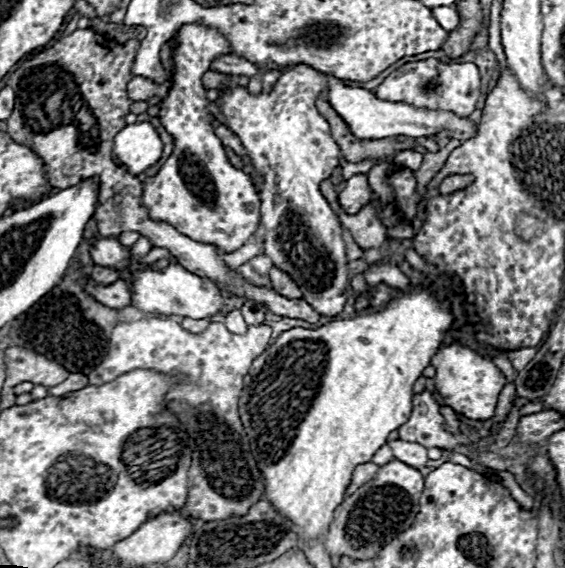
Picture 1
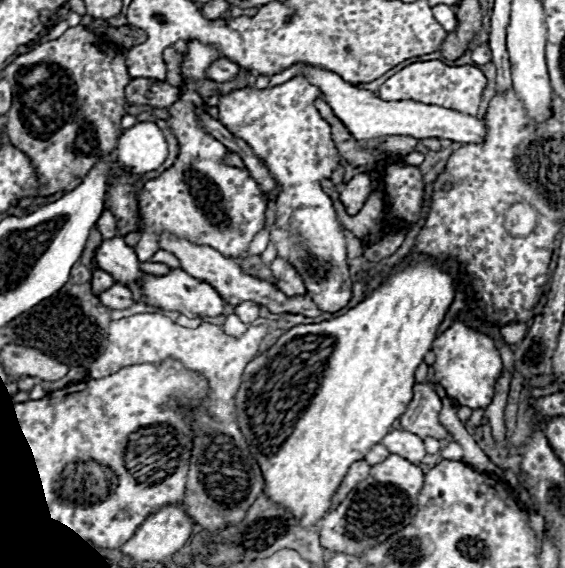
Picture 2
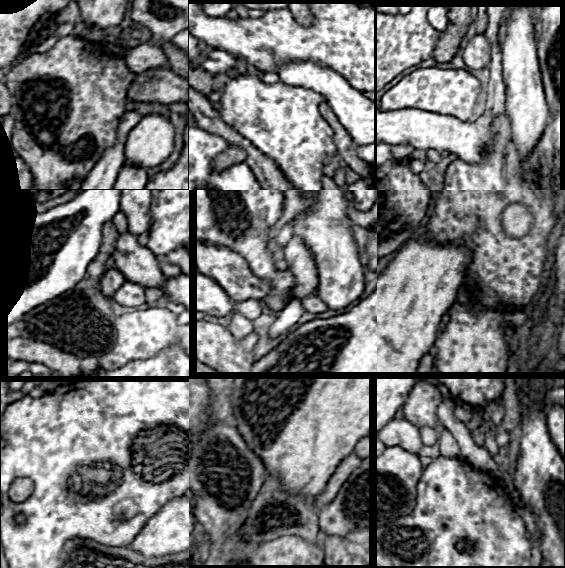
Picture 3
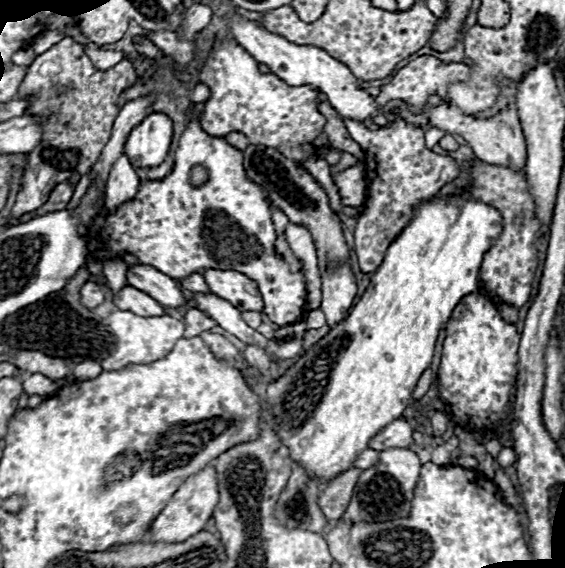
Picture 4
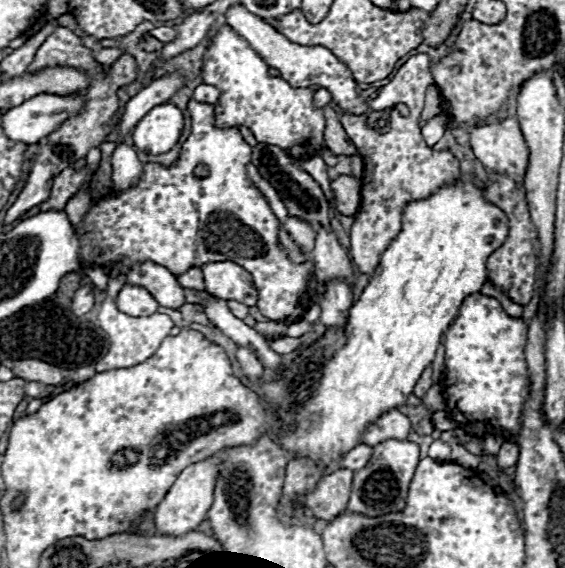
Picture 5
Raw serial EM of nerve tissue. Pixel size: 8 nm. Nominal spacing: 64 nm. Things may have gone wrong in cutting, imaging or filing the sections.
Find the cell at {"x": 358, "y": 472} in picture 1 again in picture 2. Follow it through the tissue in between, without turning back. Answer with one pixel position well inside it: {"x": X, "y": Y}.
{"x": 358, "y": 472}

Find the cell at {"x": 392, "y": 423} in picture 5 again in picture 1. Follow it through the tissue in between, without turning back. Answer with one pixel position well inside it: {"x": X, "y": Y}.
{"x": 414, "y": 454}

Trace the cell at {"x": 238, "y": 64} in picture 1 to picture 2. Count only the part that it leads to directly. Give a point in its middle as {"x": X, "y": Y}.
{"x": 226, "y": 69}

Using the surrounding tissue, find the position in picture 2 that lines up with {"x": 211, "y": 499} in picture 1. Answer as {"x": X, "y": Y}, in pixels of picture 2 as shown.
{"x": 204, "y": 502}

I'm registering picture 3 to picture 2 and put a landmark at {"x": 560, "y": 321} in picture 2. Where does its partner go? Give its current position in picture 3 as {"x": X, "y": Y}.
{"x": 561, "y": 313}

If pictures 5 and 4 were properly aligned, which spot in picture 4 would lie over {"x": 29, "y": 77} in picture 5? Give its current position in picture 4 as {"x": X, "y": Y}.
{"x": 27, "y": 89}

